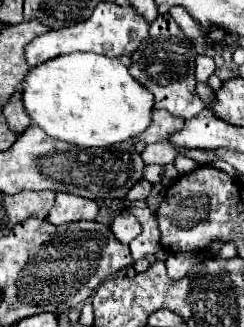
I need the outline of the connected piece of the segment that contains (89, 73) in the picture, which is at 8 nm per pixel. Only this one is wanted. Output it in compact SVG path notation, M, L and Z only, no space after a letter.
M76 52L64 54L60 58L52 58L40 66L34 66L22 86L24 108L32 118L32 124L40 126L48 136L56 140L64 140L70 144L78 144L84 148L96 146L112 146L116 142L130 140L144 132L152 122L152 92L144 90L140 82L132 78L128 68L118 58L108 58L92 52Z

